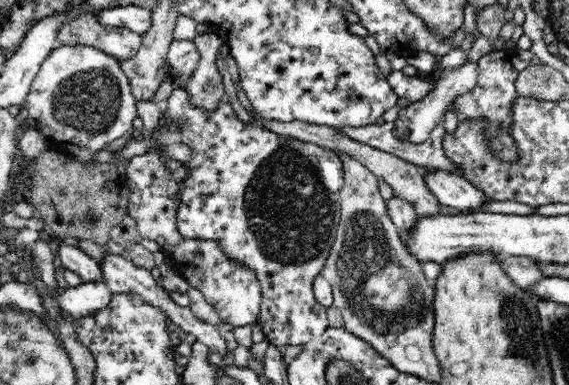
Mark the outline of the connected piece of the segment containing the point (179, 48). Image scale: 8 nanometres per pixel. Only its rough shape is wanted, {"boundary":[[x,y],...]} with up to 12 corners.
{"boundary":[[173,39],[170,78],[191,76],[199,63],[193,40]]}

